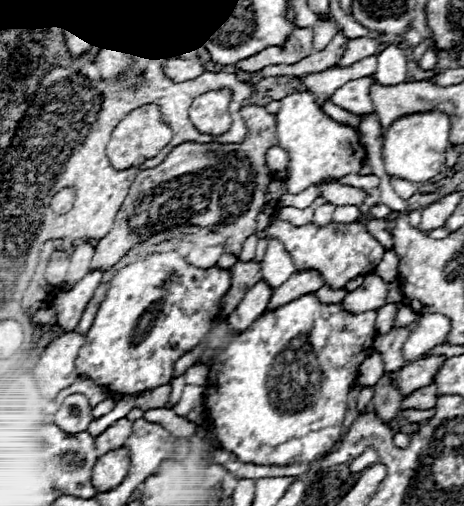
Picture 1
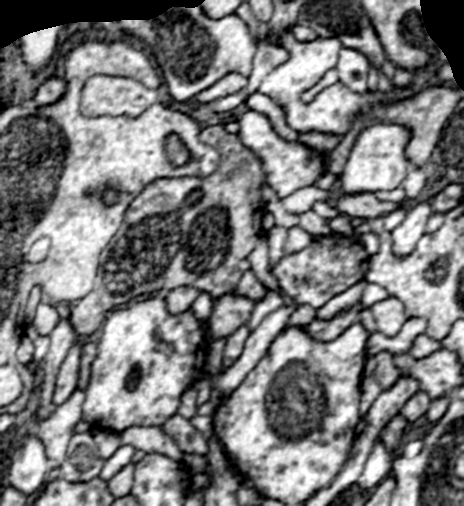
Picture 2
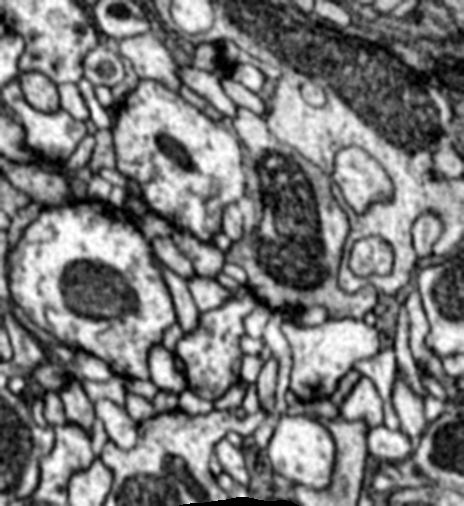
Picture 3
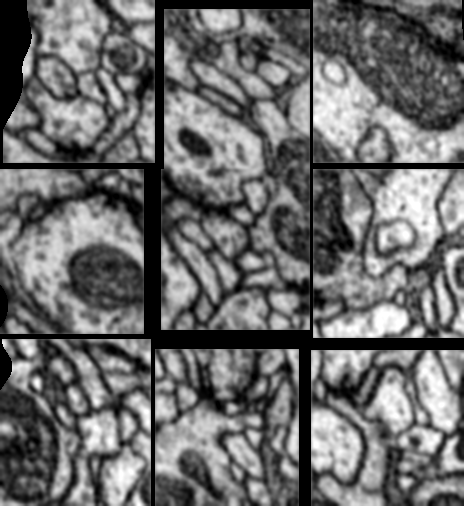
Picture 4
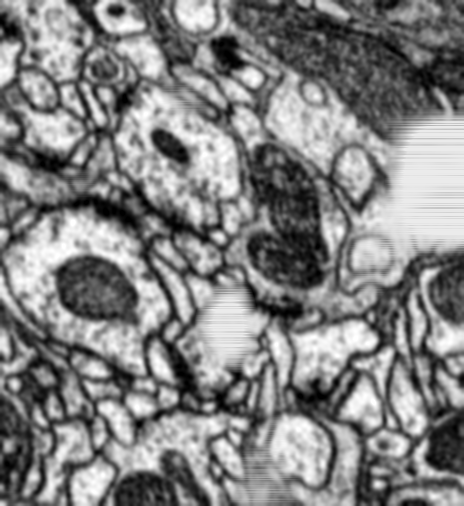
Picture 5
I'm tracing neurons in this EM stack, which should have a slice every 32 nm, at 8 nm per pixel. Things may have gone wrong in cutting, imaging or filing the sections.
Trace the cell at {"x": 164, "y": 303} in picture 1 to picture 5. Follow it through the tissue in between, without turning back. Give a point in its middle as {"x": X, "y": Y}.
{"x": 185, "y": 164}

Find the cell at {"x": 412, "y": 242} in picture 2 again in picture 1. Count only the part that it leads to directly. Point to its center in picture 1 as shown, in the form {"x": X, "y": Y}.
{"x": 433, "y": 217}

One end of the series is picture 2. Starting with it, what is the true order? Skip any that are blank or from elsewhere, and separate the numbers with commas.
2, 4, 5, 3, 1

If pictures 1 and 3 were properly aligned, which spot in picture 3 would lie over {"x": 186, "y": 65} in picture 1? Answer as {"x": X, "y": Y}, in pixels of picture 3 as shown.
{"x": 425, "y": 242}

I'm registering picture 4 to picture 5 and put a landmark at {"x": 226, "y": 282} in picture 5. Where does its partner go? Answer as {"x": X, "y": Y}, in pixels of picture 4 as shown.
{"x": 256, "y": 264}

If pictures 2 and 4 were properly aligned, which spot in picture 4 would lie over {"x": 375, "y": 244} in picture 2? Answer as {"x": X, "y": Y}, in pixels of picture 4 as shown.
{"x": 235, "y": 412}

